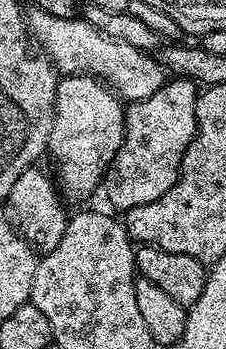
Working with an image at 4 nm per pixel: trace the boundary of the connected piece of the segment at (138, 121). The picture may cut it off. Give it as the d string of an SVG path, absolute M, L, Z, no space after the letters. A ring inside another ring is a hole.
M174 78L152 98L133 101L125 109L126 129L120 150L110 163L104 177L104 192L110 199L111 209L125 210L156 202L178 180L182 159L198 131L196 102L199 89L189 78ZM114 207L114 208L113 208Z

